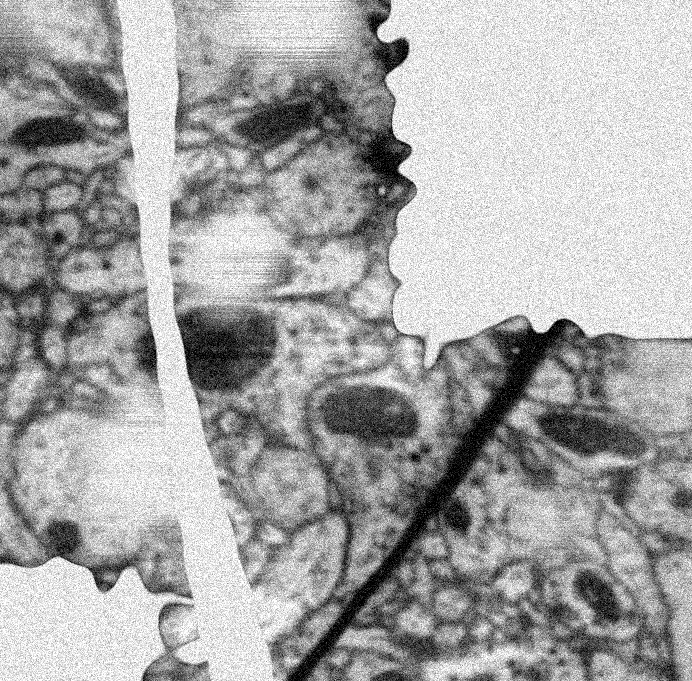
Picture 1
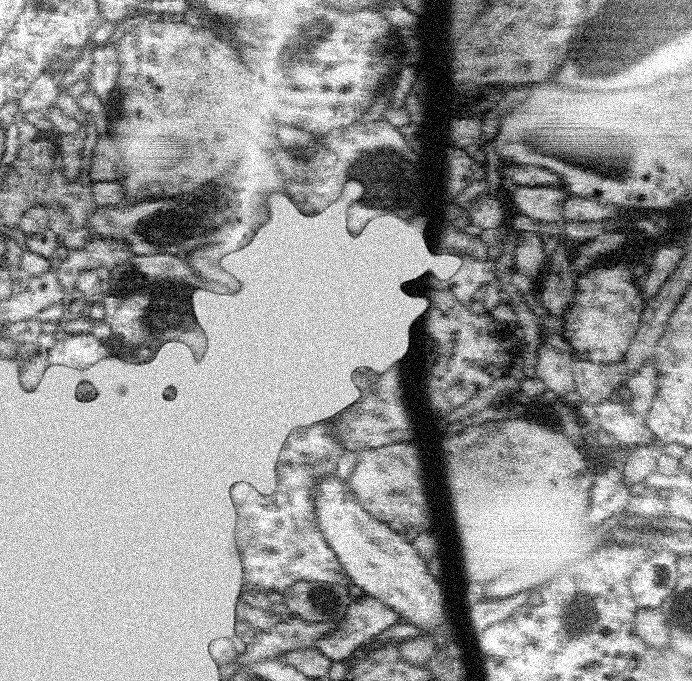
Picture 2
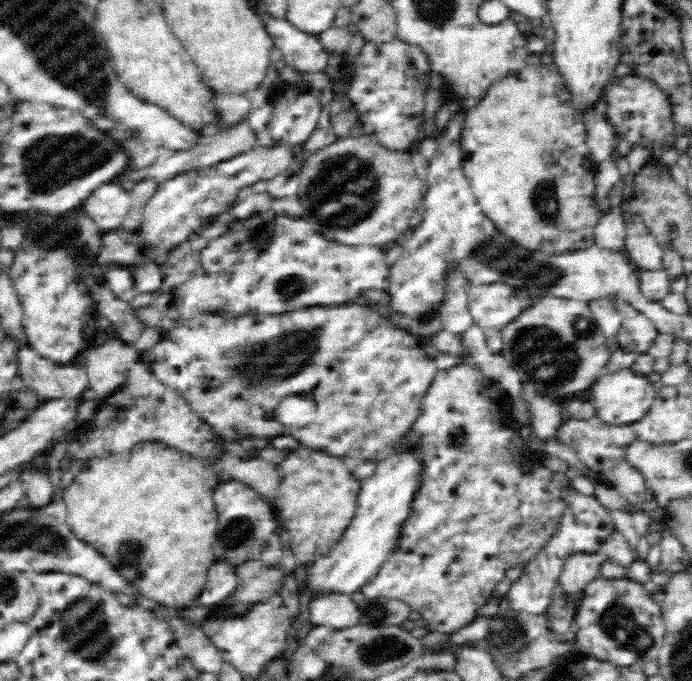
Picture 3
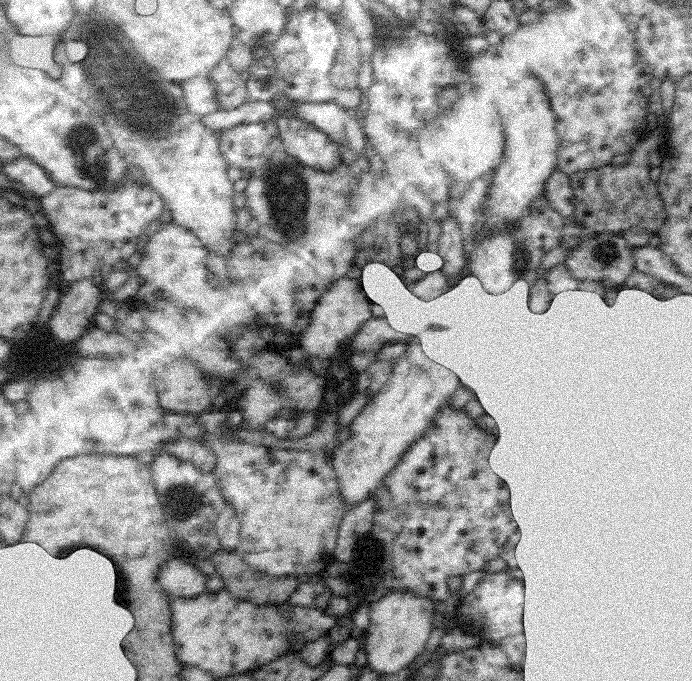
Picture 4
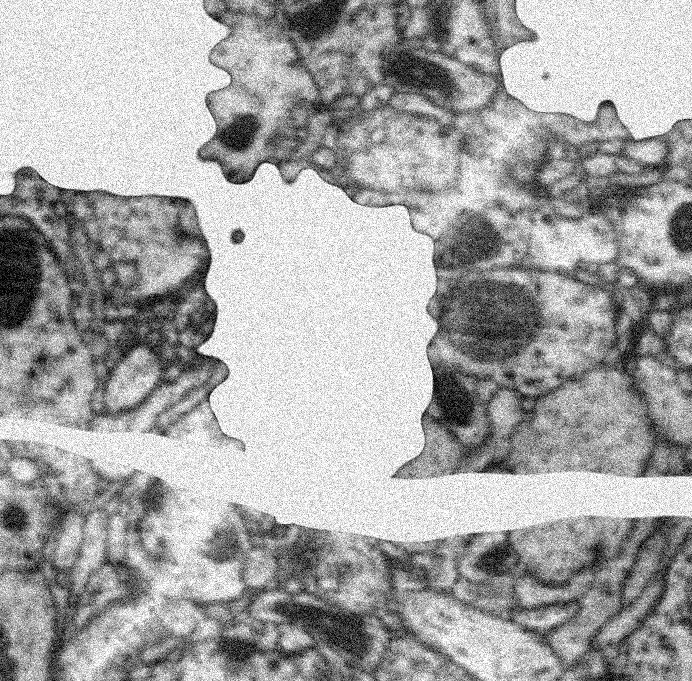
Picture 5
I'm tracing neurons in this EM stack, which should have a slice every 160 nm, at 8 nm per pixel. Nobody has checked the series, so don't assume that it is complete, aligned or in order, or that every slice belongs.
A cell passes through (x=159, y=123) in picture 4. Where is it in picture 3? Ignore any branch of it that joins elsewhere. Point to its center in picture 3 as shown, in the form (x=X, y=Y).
(x=152, y=64)

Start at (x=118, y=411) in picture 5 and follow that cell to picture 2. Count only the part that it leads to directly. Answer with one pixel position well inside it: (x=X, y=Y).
(x=80, y=358)

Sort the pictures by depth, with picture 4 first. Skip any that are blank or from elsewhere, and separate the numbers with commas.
4, 3, 2, 1, 5

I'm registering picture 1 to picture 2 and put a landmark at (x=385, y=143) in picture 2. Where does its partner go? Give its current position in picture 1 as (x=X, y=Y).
(x=316, y=147)

